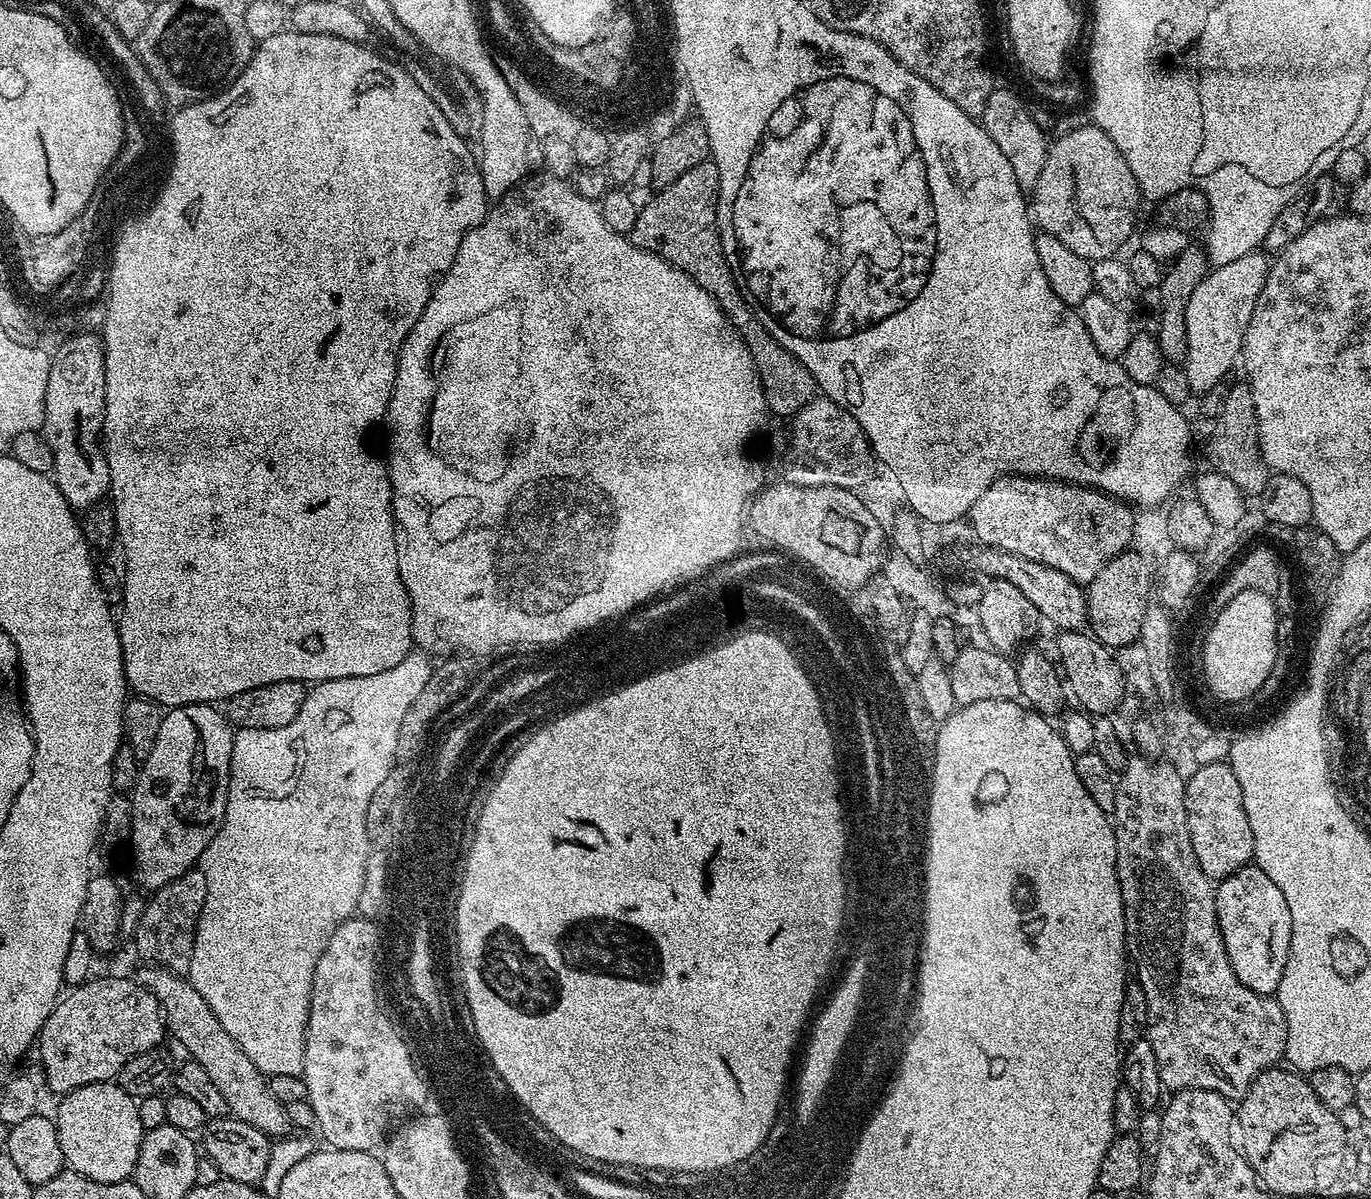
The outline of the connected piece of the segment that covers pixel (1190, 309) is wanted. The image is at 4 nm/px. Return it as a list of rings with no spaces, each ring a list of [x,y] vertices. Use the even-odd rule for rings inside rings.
[[[1257,250],[1246,254],[1242,258],[1238,258],[1235,262],[1226,262],[1226,266],[1221,268],[1212,268],[1208,275],[1204,277],[1202,282],[1198,282],[1198,290],[1194,290],[1194,294],[1190,294],[1190,302],[1186,305],[1184,317],[1186,318],[1186,358],[1184,364],[1193,366],[1192,364],[1202,364],[1202,370],[1195,370],[1195,368],[1188,368],[1186,372],[1186,379],[1189,380],[1193,393],[1199,394],[1207,390],[1216,390],[1221,387],[1220,383],[1224,380],[1224,375],[1231,370],[1232,367],[1237,367],[1238,361],[1241,359],[1244,350],[1244,335],[1246,334],[1246,326],[1250,326],[1250,314],[1254,310],[1254,306],[1258,302],[1258,294],[1262,294],[1262,286],[1268,277],[1268,265],[1270,263],[1269,257],[1264,257],[1263,251]]]

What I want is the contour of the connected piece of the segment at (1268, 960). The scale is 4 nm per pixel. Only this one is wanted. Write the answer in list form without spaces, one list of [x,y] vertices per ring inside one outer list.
[[[1243,868],[1216,884],[1216,913],[1222,942],[1238,982],[1254,990],[1254,994],[1275,997],[1282,970],[1286,970],[1292,937],[1290,906],[1286,906],[1282,890],[1270,882],[1261,868]]]

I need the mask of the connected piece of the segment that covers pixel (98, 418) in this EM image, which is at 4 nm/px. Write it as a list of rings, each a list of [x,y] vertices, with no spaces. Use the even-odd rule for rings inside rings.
[[[80,332],[72,336],[51,357],[50,378],[46,386],[44,403],[44,426],[42,435],[52,451],[52,471],[58,490],[66,498],[68,507],[73,510],[85,510],[101,503],[109,495],[110,466],[104,457],[102,437],[104,434],[104,407],[106,406],[106,370],[104,369],[104,342],[92,332]]]

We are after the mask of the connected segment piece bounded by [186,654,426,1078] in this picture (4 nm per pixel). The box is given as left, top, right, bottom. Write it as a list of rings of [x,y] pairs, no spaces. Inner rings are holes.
[[[406,654],[398,666],[390,666],[390,670],[382,670],[382,674],[366,674],[358,678],[338,678],[337,680],[322,680],[313,683],[307,689],[307,696],[302,703],[298,716],[286,726],[278,729],[244,729],[236,728],[232,737],[232,757],[230,758],[230,782],[228,783],[228,797],[226,798],[226,810],[224,821],[214,834],[214,842],[206,846],[198,861],[198,870],[204,876],[206,882],[206,898],[200,911],[200,917],[196,923],[196,937],[194,938],[194,954],[190,958],[190,970],[187,979],[192,981],[194,990],[206,998],[206,1006],[214,1010],[218,1022],[246,1050],[246,1058],[258,1066],[258,1070],[265,1077],[276,1074],[290,1074],[303,1077],[304,1075],[304,1035],[308,1025],[308,1007],[310,1000],[306,1000],[304,994],[296,996],[294,986],[294,962],[304,964],[306,960],[306,944],[308,934],[312,942],[322,942],[322,932],[328,932],[328,924],[340,923],[349,920],[352,912],[352,904],[356,904],[356,895],[360,891],[361,872],[365,854],[364,842],[364,809],[372,790],[380,780],[384,779],[384,773],[388,770],[389,761],[392,758],[393,745],[396,740],[397,725],[400,717],[404,715],[404,709],[408,707],[409,700],[422,686],[424,667],[426,663],[415,654]]]

